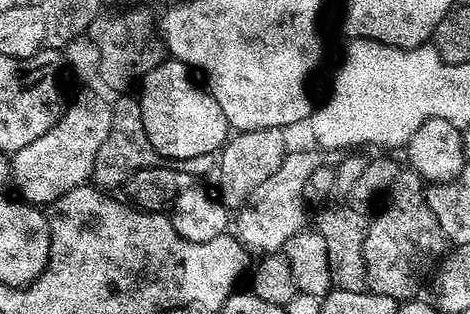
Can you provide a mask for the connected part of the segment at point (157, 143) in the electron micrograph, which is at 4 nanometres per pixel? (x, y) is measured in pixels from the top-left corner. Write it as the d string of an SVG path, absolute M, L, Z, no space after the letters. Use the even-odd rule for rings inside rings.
M163 60L159 66L152 68L146 77L141 79L142 94L138 98L140 112L143 114L144 132L150 141L150 149L156 151L163 159L185 158L197 160L205 154L217 155L226 145L232 134L232 127L226 121L220 104L201 85L193 82L191 71L183 62L177 60Z

